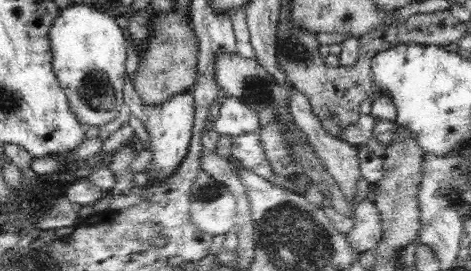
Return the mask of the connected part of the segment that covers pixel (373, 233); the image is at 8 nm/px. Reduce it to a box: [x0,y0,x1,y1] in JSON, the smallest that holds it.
[347,199,383,254]

